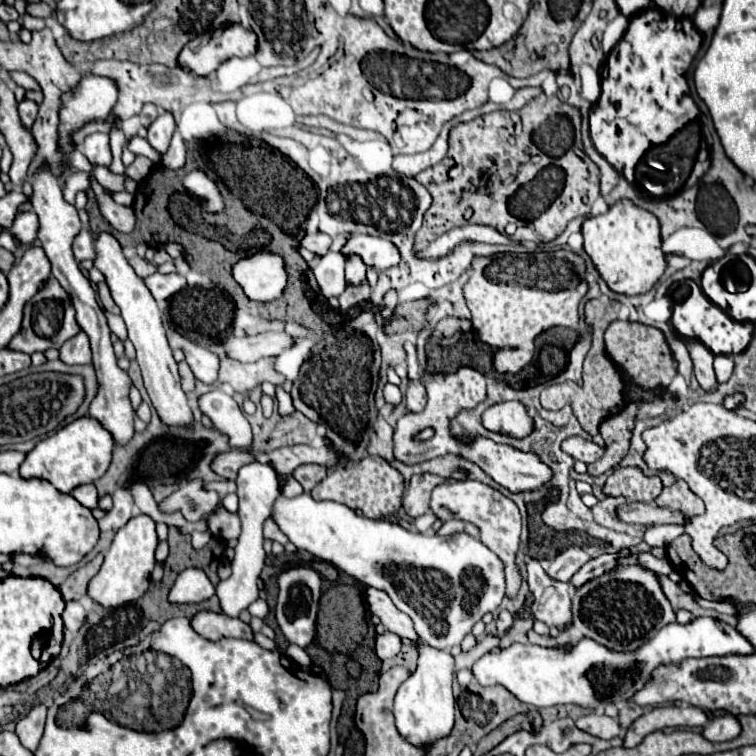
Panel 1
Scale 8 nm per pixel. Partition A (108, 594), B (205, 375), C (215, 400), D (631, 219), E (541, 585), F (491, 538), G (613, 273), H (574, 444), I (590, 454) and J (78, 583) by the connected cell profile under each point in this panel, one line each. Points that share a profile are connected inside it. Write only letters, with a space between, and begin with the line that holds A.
A
B
C
D G
E
F
H I
J

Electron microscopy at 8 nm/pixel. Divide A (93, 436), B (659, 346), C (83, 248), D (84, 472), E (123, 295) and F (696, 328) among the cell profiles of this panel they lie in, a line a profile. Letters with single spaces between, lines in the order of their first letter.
A D
B
C
E
F

